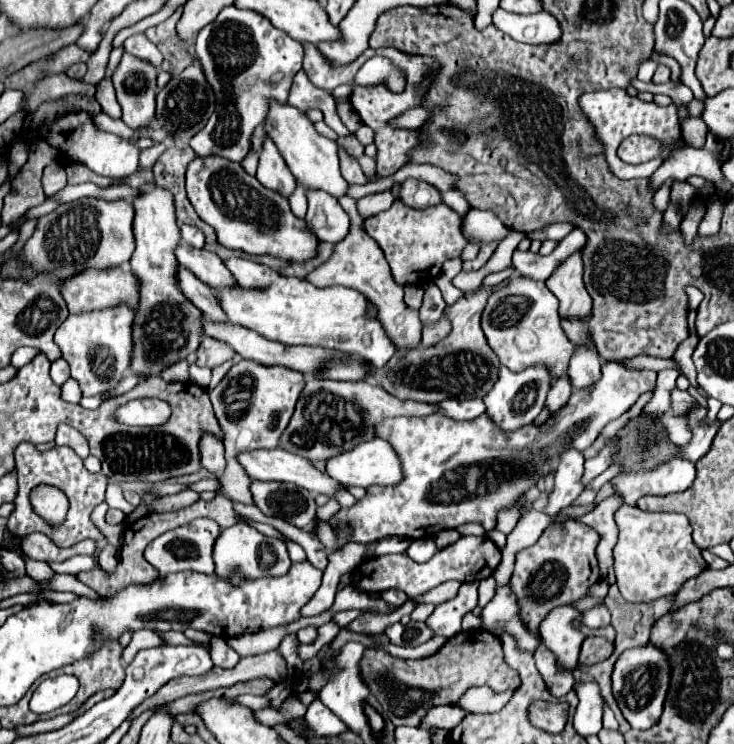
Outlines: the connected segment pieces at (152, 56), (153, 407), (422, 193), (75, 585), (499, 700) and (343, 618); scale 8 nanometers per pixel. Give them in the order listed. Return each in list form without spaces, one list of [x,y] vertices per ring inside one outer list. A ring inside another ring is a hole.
[[[137,33],[137,35],[131,35],[129,39],[125,39],[123,47],[125,47],[129,53],[133,53],[135,57],[141,57],[141,59],[151,61],[155,67],[161,65],[161,59],[163,59],[163,57],[161,57],[159,49],[157,49],[143,33]]]
[[[139,399],[129,401],[127,405],[115,411],[115,419],[127,425],[141,425],[141,427],[157,427],[163,425],[171,415],[171,407],[159,399]]]
[[[405,179],[401,185],[401,201],[413,209],[427,209],[441,203],[441,191],[423,181],[415,187],[415,179]]]
[[[55,574],[55,577],[53,577],[53,579],[51,579],[51,583],[49,583],[49,587],[51,587],[51,589],[55,589],[55,591],[73,592],[78,596],[85,596],[90,599],[99,598],[95,591],[80,582],[75,575]]]
[[[475,687],[463,695],[463,699],[457,703],[459,707],[467,709],[469,713],[495,713],[507,705],[511,699],[511,693],[505,691],[503,695],[495,695],[489,687]]]
[[[345,610],[339,611],[335,617],[333,617],[333,621],[339,625],[339,627],[345,627],[347,623],[351,623],[355,617],[359,617],[363,614],[363,611],[359,610]]]

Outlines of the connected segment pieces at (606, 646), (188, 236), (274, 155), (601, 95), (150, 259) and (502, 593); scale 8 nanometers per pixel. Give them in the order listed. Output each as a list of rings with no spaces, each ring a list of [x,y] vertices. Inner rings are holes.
[[[587,637],[581,645],[579,653],[579,665],[595,665],[603,659],[607,659],[613,651],[613,643],[603,637]]]
[[[183,225],[183,229],[181,229],[181,241],[187,243],[187,245],[191,245],[191,247],[195,247],[195,249],[201,249],[203,243],[205,243],[205,237],[203,237],[203,233],[197,227]]]
[[[265,137],[265,141],[263,141],[259,169],[257,169],[257,179],[265,187],[269,187],[273,191],[279,191],[285,197],[289,197],[289,193],[297,187],[295,177],[291,175],[291,171],[283,163],[279,149],[275,147],[275,143],[271,143],[269,137]]]
[[[601,89],[601,91],[587,93],[587,95],[583,95],[583,99],[579,99],[579,107],[583,109],[585,117],[593,125],[595,137],[603,145],[603,155],[605,155],[605,161],[607,161],[610,171],[619,179],[637,179],[637,177],[647,179],[663,163],[661,159],[653,159],[653,161],[639,163],[639,165],[629,165],[629,163],[621,161],[617,157],[617,147],[625,137],[629,137],[633,133],[643,133],[643,135],[651,135],[657,139],[677,139],[677,135],[681,135],[675,105],[659,107],[655,103],[645,103],[637,97],[629,97],[625,93],[625,89],[607,89],[607,91]]]
[[[153,187],[151,191],[141,193],[133,201],[135,207],[135,219],[133,219],[133,233],[135,233],[135,253],[131,257],[131,271],[139,281],[139,303],[135,307],[135,321],[133,321],[133,353],[131,353],[131,365],[129,369],[139,377],[151,377],[159,375],[163,369],[179,363],[181,359],[187,359],[189,353],[197,351],[203,335],[203,313],[183,295],[177,281],[179,263],[175,257],[175,249],[179,245],[179,227],[175,223],[175,207],[171,193],[161,187]]]
[[[509,583],[495,587],[495,597],[481,609],[481,627],[497,633],[499,637],[511,635],[519,651],[535,653],[541,637],[521,621],[521,607],[515,597],[517,595]]]

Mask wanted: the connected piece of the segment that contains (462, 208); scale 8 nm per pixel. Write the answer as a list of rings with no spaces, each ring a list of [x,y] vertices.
[[[451,189],[451,191],[443,193],[443,203],[449,205],[449,207],[451,207],[453,211],[457,211],[459,215],[465,215],[465,213],[471,209],[465,193],[463,193],[463,191],[457,191],[457,189]]]

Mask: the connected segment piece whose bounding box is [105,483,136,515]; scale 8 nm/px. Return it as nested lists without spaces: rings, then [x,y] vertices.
[[[116,483],[108,484],[105,500],[110,508],[120,509],[126,515],[129,515],[129,513],[132,513],[136,509],[136,507],[133,507],[125,500],[122,488]]]

